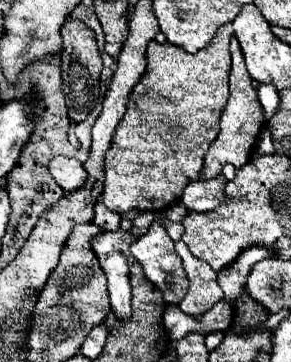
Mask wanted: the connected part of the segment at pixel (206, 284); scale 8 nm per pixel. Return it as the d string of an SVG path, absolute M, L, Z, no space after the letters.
M176 241L174 245L176 245L176 253L182 257L190 281L190 289L178 307L186 315L200 319L208 309L212 309L212 305L216 305L224 297L224 293L216 281L216 273L208 263L196 261L196 257L192 257L184 241Z

